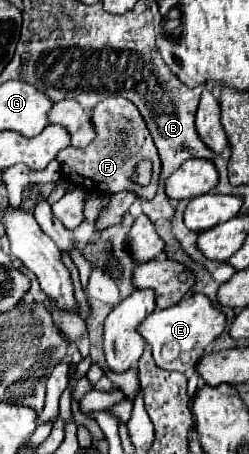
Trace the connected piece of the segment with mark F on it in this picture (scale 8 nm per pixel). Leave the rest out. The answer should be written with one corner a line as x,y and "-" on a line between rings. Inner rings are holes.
113,95
103,99
91,115
91,121
95,123
95,131
97,137
91,143
91,147
85,147
83,151
75,149
75,147
67,147
57,155
57,161
61,163
61,173
67,181
71,181
73,185
81,185
89,191
105,191
105,193
119,193
119,191
133,191
143,199
153,199
159,187
159,175
161,175
161,159
157,153
157,147
149,135
149,129
139,113
139,109
125,97
121,95
-
119,129
127,131
129,143
125,147
119,145
121,137
119,137
-
141,159
149,159
153,163
153,177
151,183
147,187
137,185
131,181
131,175
135,173
135,167

